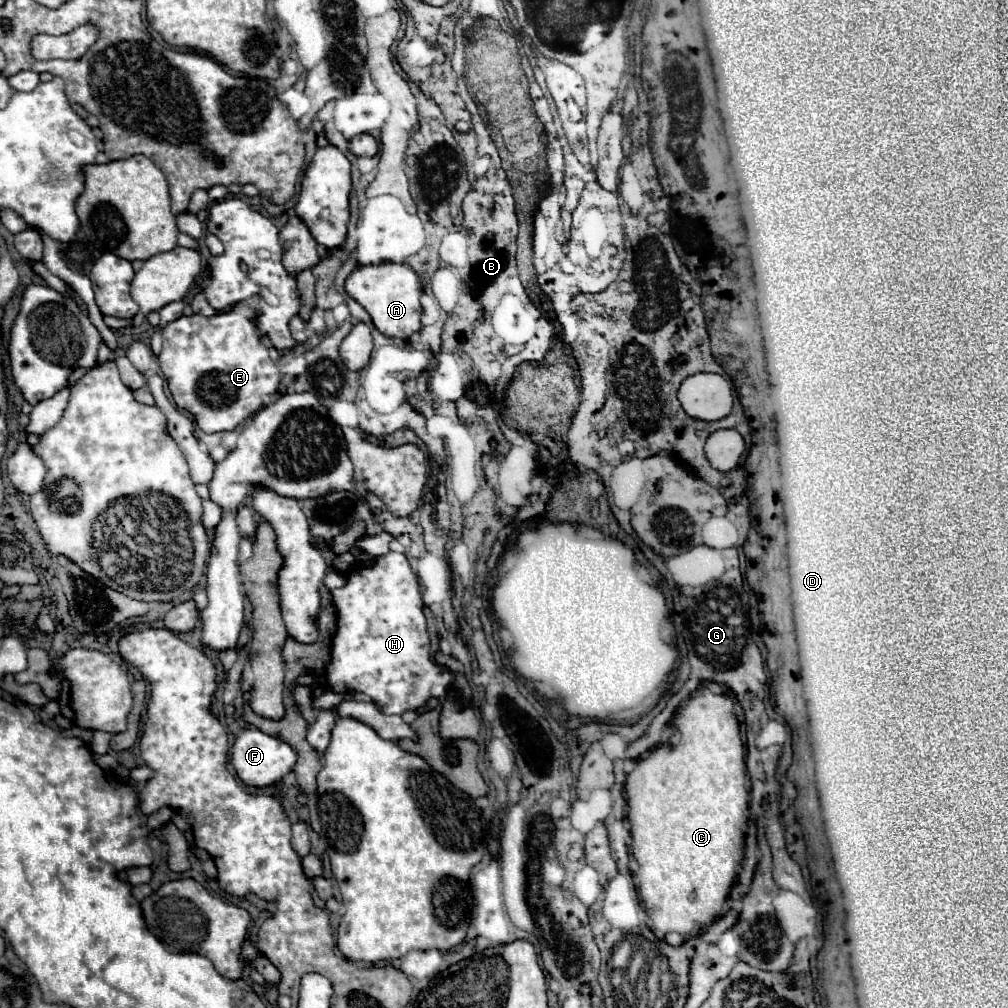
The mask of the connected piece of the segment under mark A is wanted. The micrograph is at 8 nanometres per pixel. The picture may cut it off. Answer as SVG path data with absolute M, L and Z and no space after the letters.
M391 262L379 266L359 266L351 272L351 276L345 282L347 294L359 304L363 304L363 308L367 308L375 328L389 338L401 340L409 340L415 332L421 330L421 288L421 280L413 272L413 268L409 268L407 264Z

